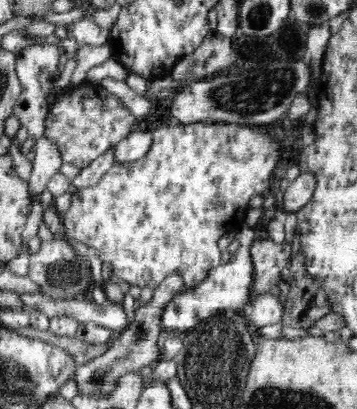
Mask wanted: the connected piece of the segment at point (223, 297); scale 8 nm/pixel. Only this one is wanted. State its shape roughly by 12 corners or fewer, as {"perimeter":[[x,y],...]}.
{"perimeter":[[252,229],[200,284],[166,302],[162,328],[182,334],[222,311],[242,310],[252,284]]}

